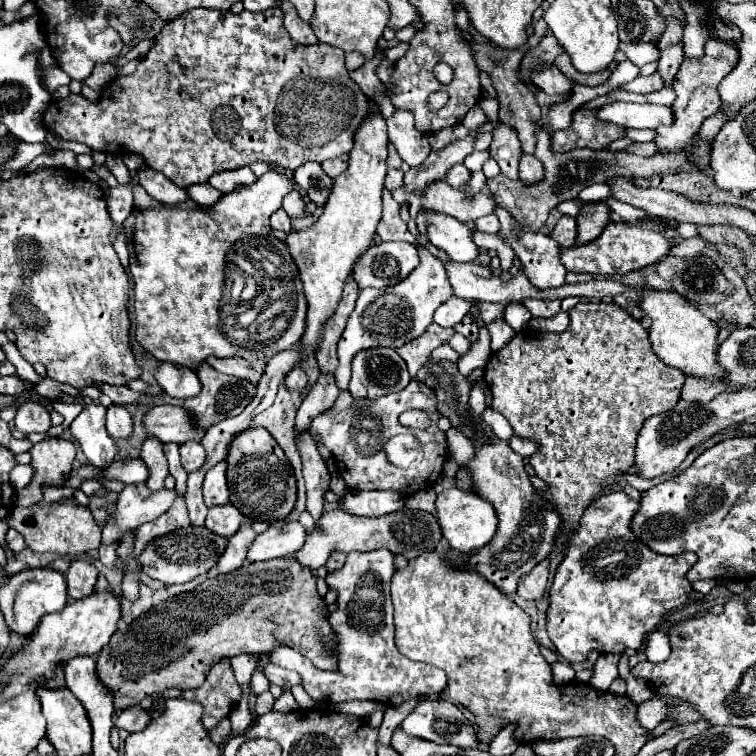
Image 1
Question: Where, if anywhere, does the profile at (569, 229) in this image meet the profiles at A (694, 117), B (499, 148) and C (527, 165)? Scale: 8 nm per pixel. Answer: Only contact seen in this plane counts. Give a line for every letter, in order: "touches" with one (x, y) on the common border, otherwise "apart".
A: apart
B: apart
C: apart

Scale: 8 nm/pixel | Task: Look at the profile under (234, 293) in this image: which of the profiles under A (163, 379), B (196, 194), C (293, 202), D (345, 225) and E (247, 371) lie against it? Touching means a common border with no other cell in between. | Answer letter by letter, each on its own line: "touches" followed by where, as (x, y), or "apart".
A: touches (178, 365)
B: touches (207, 206)
C: touches (285, 196)
D: touches (302, 288)
E: touches (232, 357)

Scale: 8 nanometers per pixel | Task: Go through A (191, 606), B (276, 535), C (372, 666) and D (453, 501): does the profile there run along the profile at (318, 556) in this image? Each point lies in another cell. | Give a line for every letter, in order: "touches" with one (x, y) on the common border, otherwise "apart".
A: touches (302, 565)
B: touches (301, 546)
C: touches (373, 550)
D: touches (438, 528)

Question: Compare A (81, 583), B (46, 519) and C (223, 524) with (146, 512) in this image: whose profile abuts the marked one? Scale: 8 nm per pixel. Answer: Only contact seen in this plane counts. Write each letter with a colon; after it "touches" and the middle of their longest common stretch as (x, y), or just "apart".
A: apart
B: touches (100, 536)
C: apart

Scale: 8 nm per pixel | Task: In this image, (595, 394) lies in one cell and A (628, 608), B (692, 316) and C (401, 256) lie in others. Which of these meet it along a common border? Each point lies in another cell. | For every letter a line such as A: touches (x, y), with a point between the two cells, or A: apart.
A: touches (579, 521)
B: touches (657, 358)
C: apart

